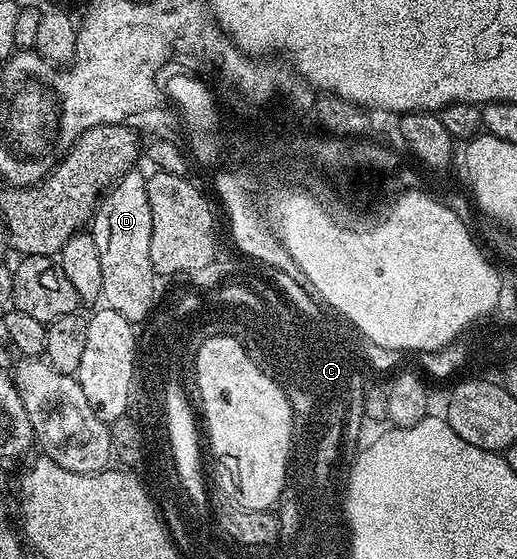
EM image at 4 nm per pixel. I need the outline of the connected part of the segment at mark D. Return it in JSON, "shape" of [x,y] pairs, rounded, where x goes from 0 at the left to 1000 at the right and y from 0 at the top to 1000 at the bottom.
{"shape":[[[269,304],[244,308],[240,315],[215,331],[211,342],[193,356],[184,385],[176,388],[172,413],[180,433],[188,433],[188,456],[195,460],[195,537],[201,546],[244,571],[271,572],[292,558],[284,547],[292,542],[292,481],[284,465],[284,435],[290,429],[290,408],[296,404],[296,376],[288,376],[288,347],[284,345],[284,315]]]}

